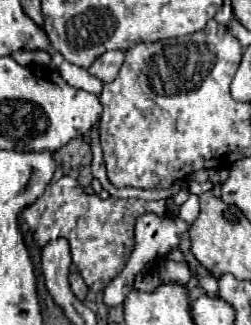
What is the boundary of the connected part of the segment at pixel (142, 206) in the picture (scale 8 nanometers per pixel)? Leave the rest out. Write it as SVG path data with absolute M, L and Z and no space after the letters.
M63 176L57 182L51 182L43 196L23 210L23 218L33 232L37 246L45 246L47 242L59 238L59 234L69 240L73 264L83 276L85 284L95 292L103 292L105 286L125 268L135 248L135 220L147 212L167 216L165 200L101 200L97 194L85 194L75 178Z

